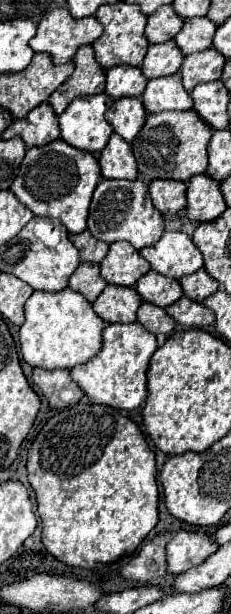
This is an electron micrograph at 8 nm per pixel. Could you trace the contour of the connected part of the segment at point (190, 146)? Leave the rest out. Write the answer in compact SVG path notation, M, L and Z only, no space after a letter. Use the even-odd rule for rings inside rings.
M163 111L151 113L139 131L139 135L131 141L133 155L139 165L139 173L145 179L177 179L189 181L193 175L205 173L207 169L207 145L213 135L213 129L203 123L195 111Z

